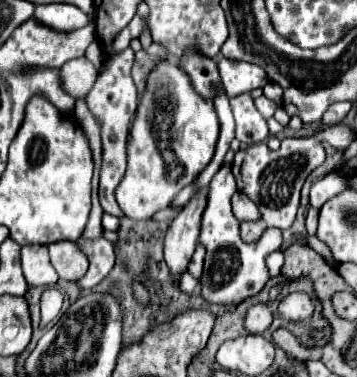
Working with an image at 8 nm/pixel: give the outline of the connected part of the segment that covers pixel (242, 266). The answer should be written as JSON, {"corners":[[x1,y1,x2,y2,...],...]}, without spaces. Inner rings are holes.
{"corners":[[222,164,222,168,214,174,210,182,208,206,202,216,202,232,200,232,200,244,206,248,202,294,208,302,222,306,240,304,244,298,258,294,266,286,268,270,264,258,270,252,280,250,282,244,282,232,278,228,266,228,266,232,262,232,260,240,256,240,254,244,246,244,240,238,240,222,234,218,230,208,230,198,234,192,236,192,236,180,232,176,230,164]]}

